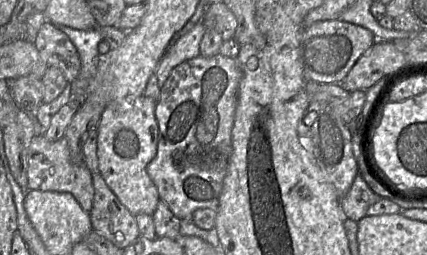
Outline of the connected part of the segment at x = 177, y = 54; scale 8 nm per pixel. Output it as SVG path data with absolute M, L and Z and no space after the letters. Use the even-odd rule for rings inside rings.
M199 21L187 34L167 49L155 71L160 88L176 66L200 55L200 43L205 29L203 22Z

